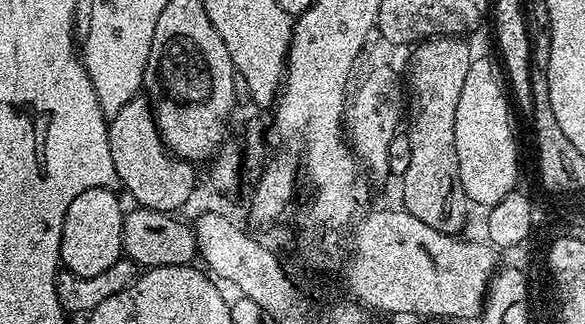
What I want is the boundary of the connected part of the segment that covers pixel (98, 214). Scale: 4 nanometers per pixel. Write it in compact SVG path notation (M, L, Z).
M94 187L82 191L70 211L66 211L66 223L62 227L60 263L67 272L79 277L102 275L116 261L121 260L123 249L122 233L125 206L120 206L117 194L111 189Z

